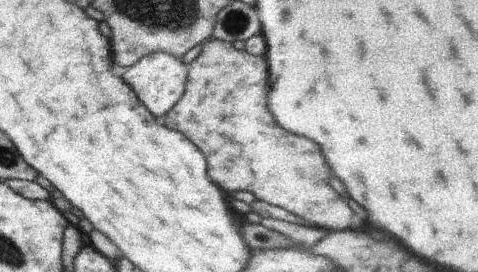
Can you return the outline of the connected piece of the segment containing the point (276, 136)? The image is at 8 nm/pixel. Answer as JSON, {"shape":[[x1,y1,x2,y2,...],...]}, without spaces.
{"shape":[[210,38,201,46,200,54,190,63,182,98,162,116,166,128,181,132,194,143,207,160,210,180,229,195,233,192,251,192,257,200,275,204,306,220,306,224,330,231,351,228,356,221,352,208,330,185,331,168,321,148,302,135,278,126,267,103,269,82,267,60,251,55,245,49,237,50,232,43]]}

